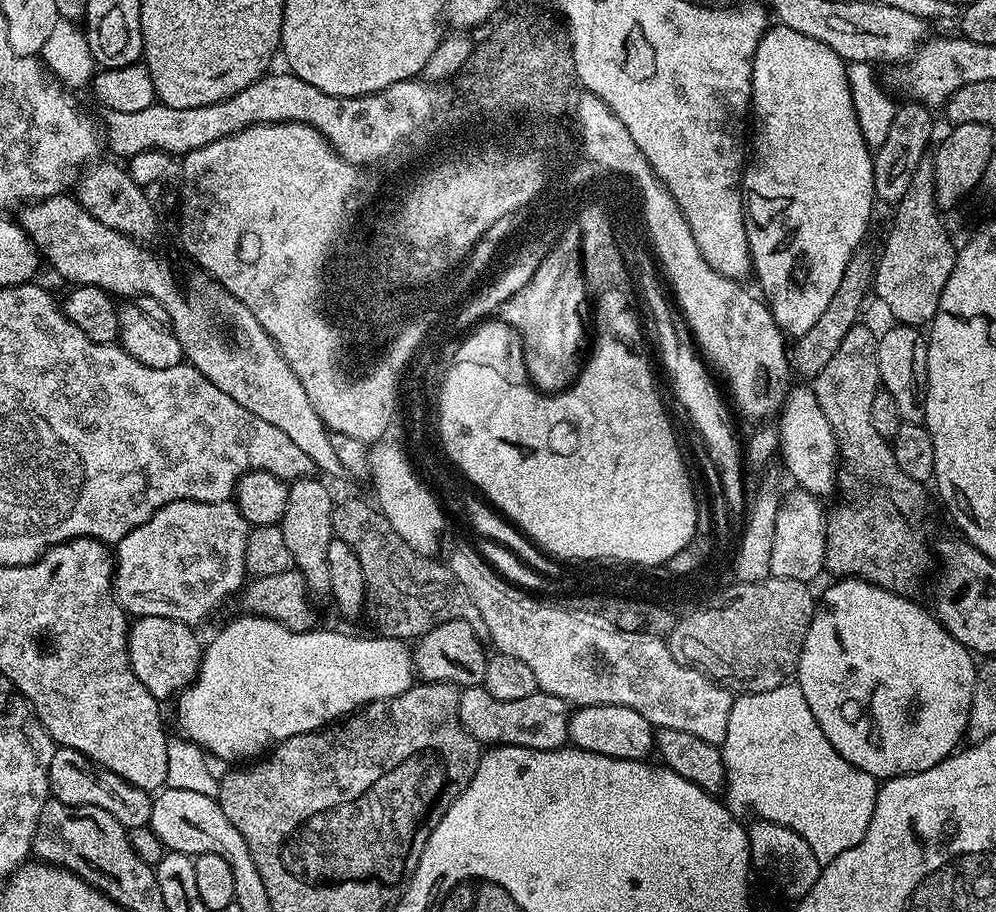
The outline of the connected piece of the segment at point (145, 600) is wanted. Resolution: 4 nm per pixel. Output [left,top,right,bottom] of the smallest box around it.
[112,500,250,625]

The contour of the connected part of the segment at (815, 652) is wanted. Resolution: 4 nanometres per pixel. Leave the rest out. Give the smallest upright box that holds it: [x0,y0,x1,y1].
[798,578,978,781]

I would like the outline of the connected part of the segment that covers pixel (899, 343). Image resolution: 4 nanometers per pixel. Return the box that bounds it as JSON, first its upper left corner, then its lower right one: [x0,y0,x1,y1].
[876,323,928,424]

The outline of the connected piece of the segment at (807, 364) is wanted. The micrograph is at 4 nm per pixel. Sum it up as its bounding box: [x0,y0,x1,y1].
[791,250,875,378]

